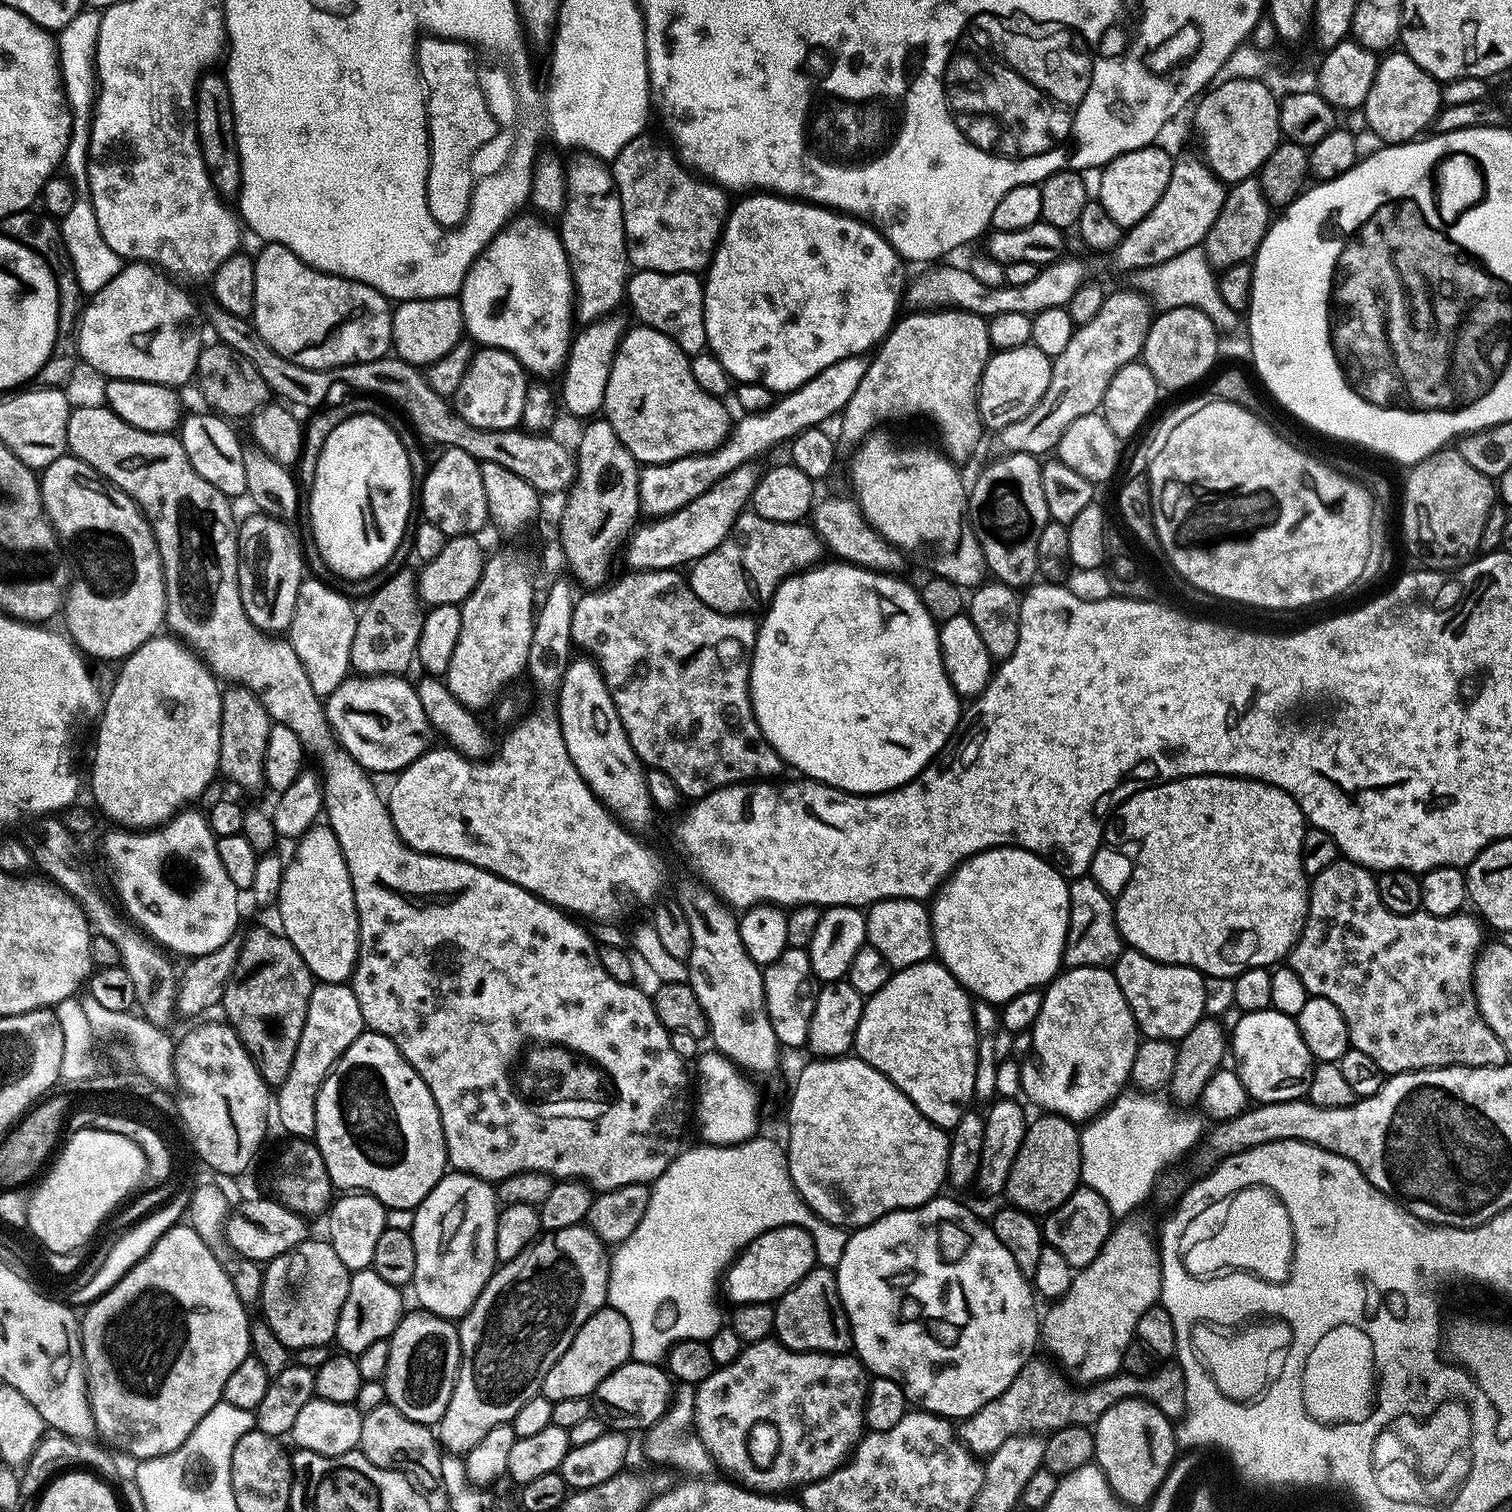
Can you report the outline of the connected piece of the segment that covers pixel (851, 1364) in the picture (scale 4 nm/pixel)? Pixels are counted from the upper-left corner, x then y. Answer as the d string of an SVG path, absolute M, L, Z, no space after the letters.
M775 1338L759 1340L747 1345L742 1352L729 1364L717 1367L706 1382L695 1385L696 1397L694 1398L694 1418L696 1419L694 1431L702 1442L708 1456L712 1459L717 1469L725 1472L725 1477L731 1478L735 1483L761 1494L784 1494L787 1488L799 1490L805 1484L812 1484L829 1476L834 1470L838 1470L851 1457L856 1450L856 1445L866 1435L866 1419L864 1408L868 1402L868 1388L870 1385L870 1373L855 1354L841 1354L838 1352L795 1352L785 1344L781 1344Z

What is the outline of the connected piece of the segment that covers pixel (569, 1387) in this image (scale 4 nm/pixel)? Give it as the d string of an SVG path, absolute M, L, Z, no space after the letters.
M611 1306L599 1308L593 1316L586 1318L574 1334L574 1342L566 1346L566 1354L550 1366L550 1374L542 1382L540 1391L547 1400L561 1400L562 1398L582 1398L591 1397L598 1385L614 1370L618 1370L622 1365L629 1363L632 1354L632 1331L630 1322L619 1310Z

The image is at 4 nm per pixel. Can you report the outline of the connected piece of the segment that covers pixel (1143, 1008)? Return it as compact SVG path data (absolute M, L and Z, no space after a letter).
M1125 947L1115 957L1116 981L1136 1019L1141 1037L1179 1042L1199 1020L1205 1019L1208 988L1203 972L1181 964L1159 964L1136 949Z

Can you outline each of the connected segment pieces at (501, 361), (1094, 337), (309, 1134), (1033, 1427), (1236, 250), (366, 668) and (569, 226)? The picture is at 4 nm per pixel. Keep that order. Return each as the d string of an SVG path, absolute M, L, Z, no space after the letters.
M481 347L473 351L470 366L456 391L456 413L466 422L470 422L470 426L516 428L522 418L522 406L525 405L529 383L529 373L509 352L500 348Z
M1109 291L1094 318L1081 323L1073 331L1066 350L1062 350L1062 354L1055 357L1046 394L1058 394L1064 390L1064 400L1068 400L1064 402L1064 408L1040 408L1036 404L1034 409L1021 419L999 429L996 436L1001 448L999 451L1003 455L1030 453L1043 456L1042 454L1048 451L1051 453L1073 420L1101 411L1106 386L1110 386L1110 378L1114 378L1114 374L1122 370L1122 366L1141 359L1147 332L1154 319L1154 308L1142 293L1123 291Z
M317 983L310 994L306 1010L306 1022L302 1026L302 1038L294 1050L294 1062L290 1062L290 1074L286 1082L274 1092L274 1116L292 1138L312 1138L316 1135L316 1103L324 1079L332 1067L342 1058L344 1051L366 1031L362 1010L358 1010L358 998L347 983Z
M1039 1358L1029 1360L1022 1366L1022 1370L1018 1370L1014 1382L1010 1382L1005 1392L986 1402L986 1406L982 1406L982 1410L978 1410L973 1416L967 1417L963 1421L962 1439L969 1449L976 1454L991 1454L1011 1436L1048 1434L1057 1428L1069 1428L1072 1424L1092 1426L1099 1416L1110 1410L1114 1402L1124 1400L1128 1396L1139 1396L1142 1400L1157 1404L1166 1413L1171 1413L1172 1408L1179 1409L1182 1404L1184 1379L1176 1370L1168 1373L1160 1370L1150 1376L1117 1374L1106 1380L1095 1381L1094 1386L1079 1388L1069 1383L1062 1375L1061 1369L1056 1368L1051 1368L1046 1361Z
M1259 179L1239 180L1237 184L1227 189L1222 210L1214 226L1210 226L1208 237L1204 239L1202 245L1214 269L1223 270L1229 268L1231 264L1248 262L1255 257L1261 238L1268 232L1270 223L1268 212L1270 212L1270 205L1264 199Z
M404 568L385 579L384 584L373 596L367 597L365 608L359 609L354 630L354 646L352 647L352 668L364 676L399 676L407 673L407 668L416 660L418 638L424 625L425 605L420 598L418 576L415 571Z
M581 151L573 156L576 157L566 164L568 196L558 220L558 231L568 254L579 319L581 316L587 322L596 322L625 299L630 283L628 239L624 236L622 202L614 191L611 167L590 152Z

